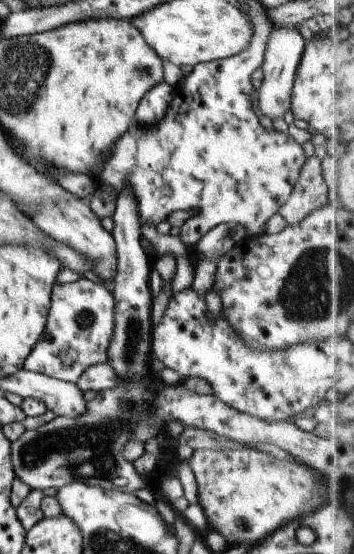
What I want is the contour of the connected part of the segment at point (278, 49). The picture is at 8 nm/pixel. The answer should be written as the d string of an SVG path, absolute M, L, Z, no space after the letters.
M295 26L275 27L268 36L266 53L262 64L264 74L261 87L258 89L258 103L261 113L274 121L282 118L291 109L291 95L294 87L294 79L300 65L302 53L306 47L306 41Z

